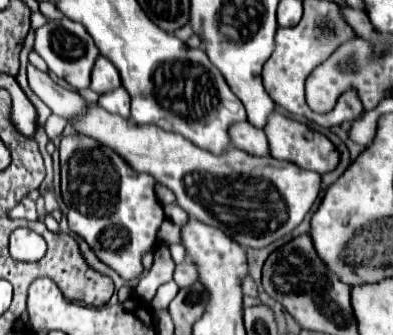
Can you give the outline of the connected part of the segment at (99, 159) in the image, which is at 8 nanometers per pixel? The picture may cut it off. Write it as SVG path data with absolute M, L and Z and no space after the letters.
M71 134L61 138L61 196L67 204L69 230L81 236L95 256L131 282L143 272L141 256L155 246L157 230L165 220L149 174L137 174L111 148L93 138Z

